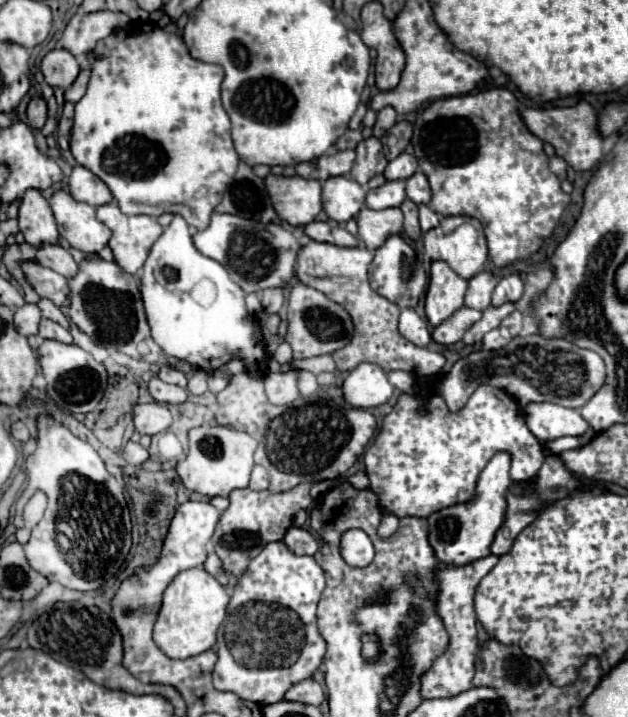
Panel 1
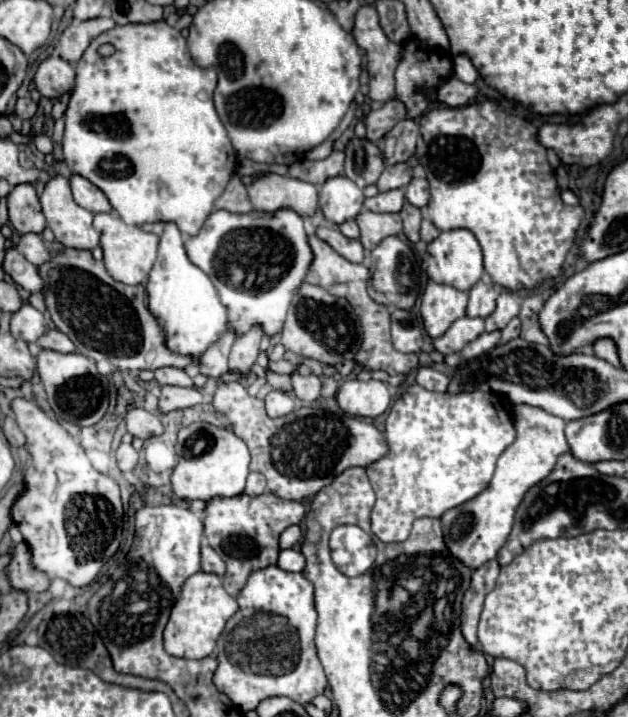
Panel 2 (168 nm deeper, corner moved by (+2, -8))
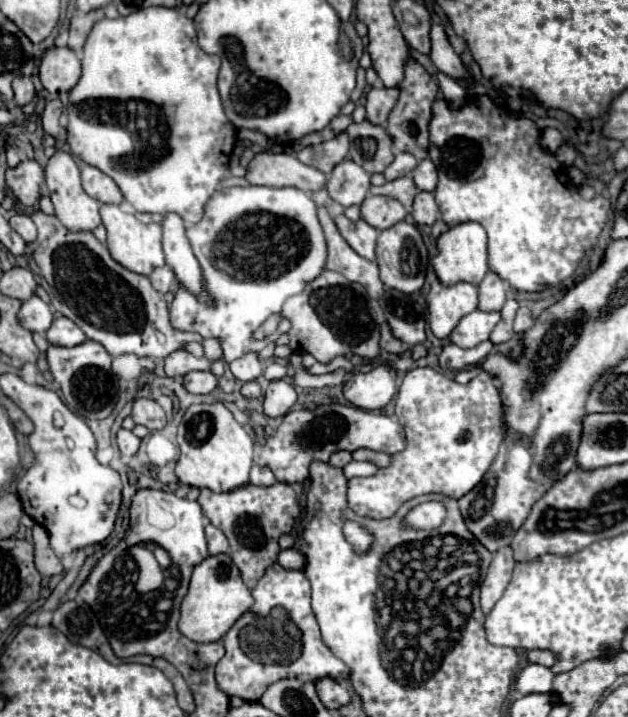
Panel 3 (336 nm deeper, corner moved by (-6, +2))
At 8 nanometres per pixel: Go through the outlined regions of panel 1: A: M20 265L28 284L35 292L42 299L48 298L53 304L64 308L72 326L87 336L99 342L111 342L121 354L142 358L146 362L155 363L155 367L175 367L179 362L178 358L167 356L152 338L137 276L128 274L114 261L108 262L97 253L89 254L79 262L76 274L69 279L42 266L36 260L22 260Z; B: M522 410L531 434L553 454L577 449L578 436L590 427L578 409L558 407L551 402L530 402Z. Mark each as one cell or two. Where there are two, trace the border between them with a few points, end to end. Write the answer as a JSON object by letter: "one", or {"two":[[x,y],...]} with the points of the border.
{"A":{"two":[[68,279],[66,281],[67,304],[64,308]]},"B":{"two":[[577,437],[564,435],[552,439],[545,444]]}}

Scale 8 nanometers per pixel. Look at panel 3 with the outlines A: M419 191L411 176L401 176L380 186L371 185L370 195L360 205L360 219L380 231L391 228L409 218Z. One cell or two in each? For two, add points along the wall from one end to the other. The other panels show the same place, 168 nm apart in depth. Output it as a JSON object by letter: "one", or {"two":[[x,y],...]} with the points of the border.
{"A":{"two":[[370,195],[379,194],[393,197],[408,213]]}}

